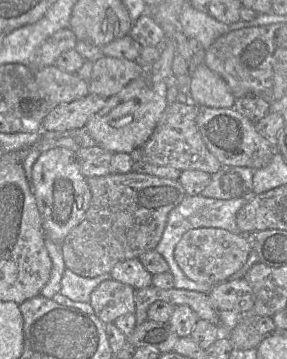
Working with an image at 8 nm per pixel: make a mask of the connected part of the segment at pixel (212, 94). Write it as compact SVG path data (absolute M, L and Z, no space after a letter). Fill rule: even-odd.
M201 63L191 76L190 94L197 106L232 108L235 97L225 80Z

